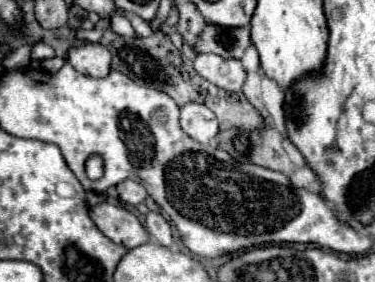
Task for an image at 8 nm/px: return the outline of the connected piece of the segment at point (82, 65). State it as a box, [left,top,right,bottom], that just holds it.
[67,43,111,77]

